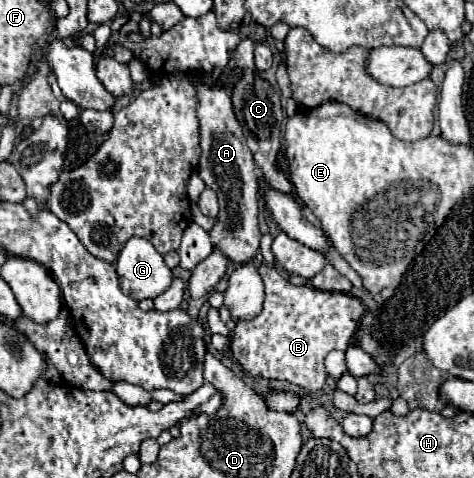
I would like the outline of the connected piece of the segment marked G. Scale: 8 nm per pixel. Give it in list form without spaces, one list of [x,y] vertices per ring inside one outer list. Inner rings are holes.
[[[137,236],[125,242],[115,268],[121,290],[135,300],[153,300],[173,282],[173,272],[163,262],[163,256],[153,248],[151,242]]]

